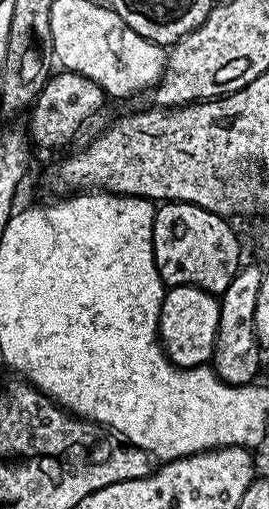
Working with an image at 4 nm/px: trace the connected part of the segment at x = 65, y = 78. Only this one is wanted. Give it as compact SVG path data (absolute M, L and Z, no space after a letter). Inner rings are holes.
M60 70L45 82L43 91L30 106L27 135L34 146L47 149L63 146L93 115L97 114L107 95L93 80L77 72Z

